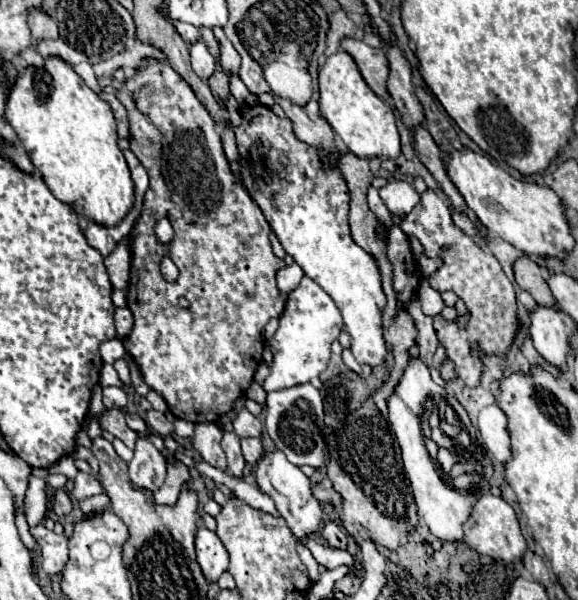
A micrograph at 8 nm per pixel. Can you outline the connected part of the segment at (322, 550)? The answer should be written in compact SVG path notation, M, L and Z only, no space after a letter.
M305 539L301 543L311 551L318 564L324 566L328 570L333 570L341 565L355 567L358 570L364 568L363 564L355 560L347 551L331 549L316 540Z

